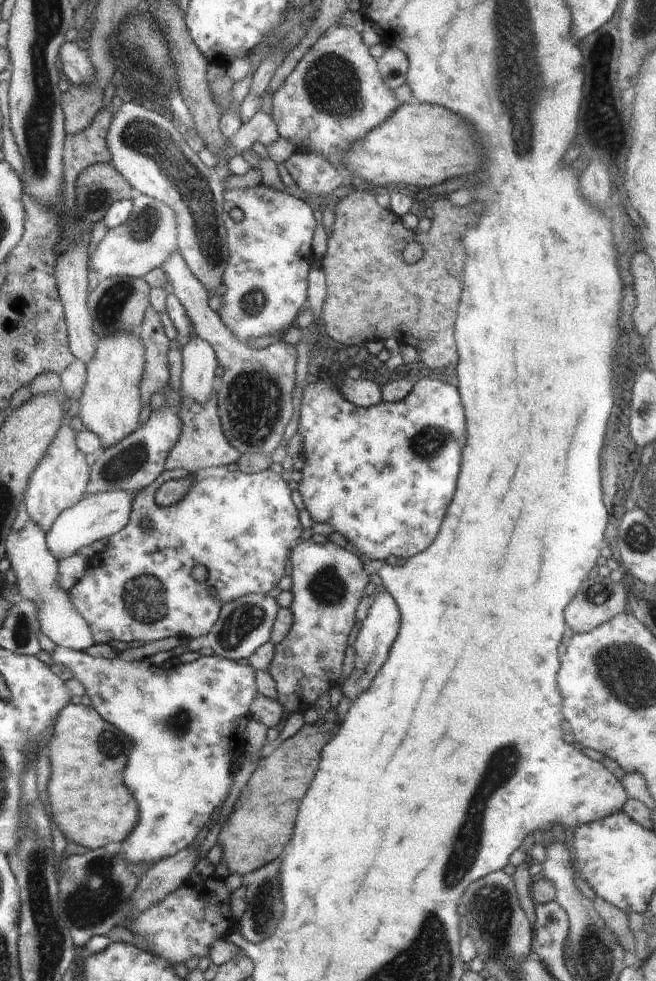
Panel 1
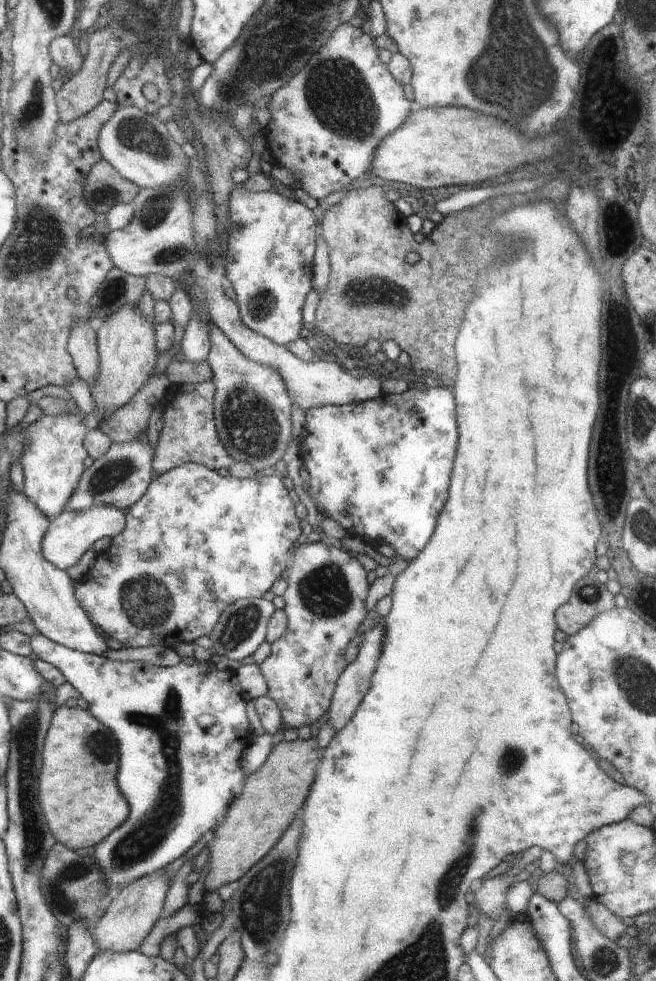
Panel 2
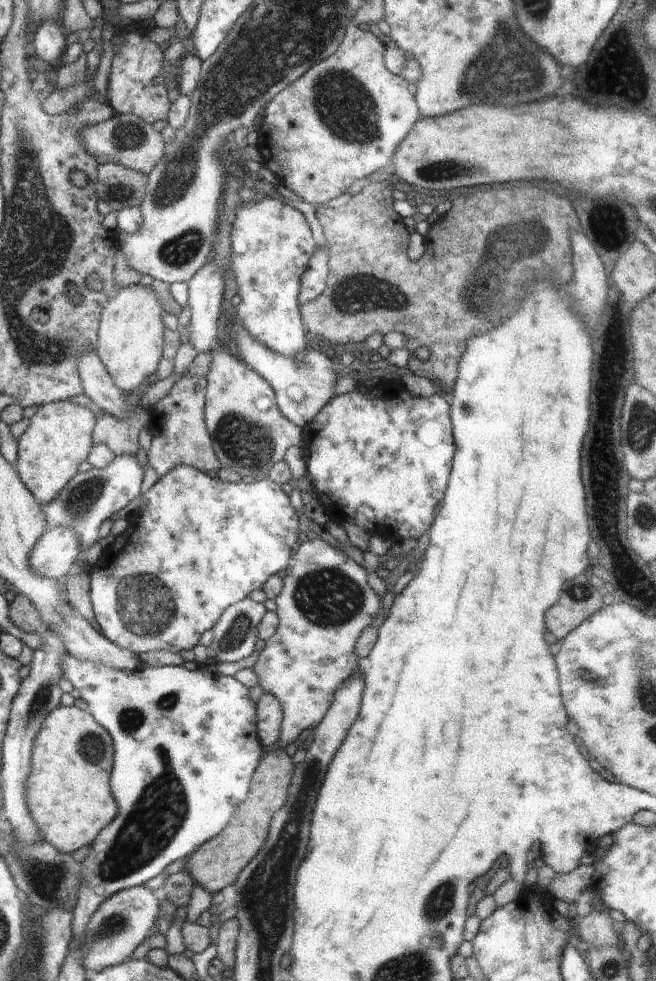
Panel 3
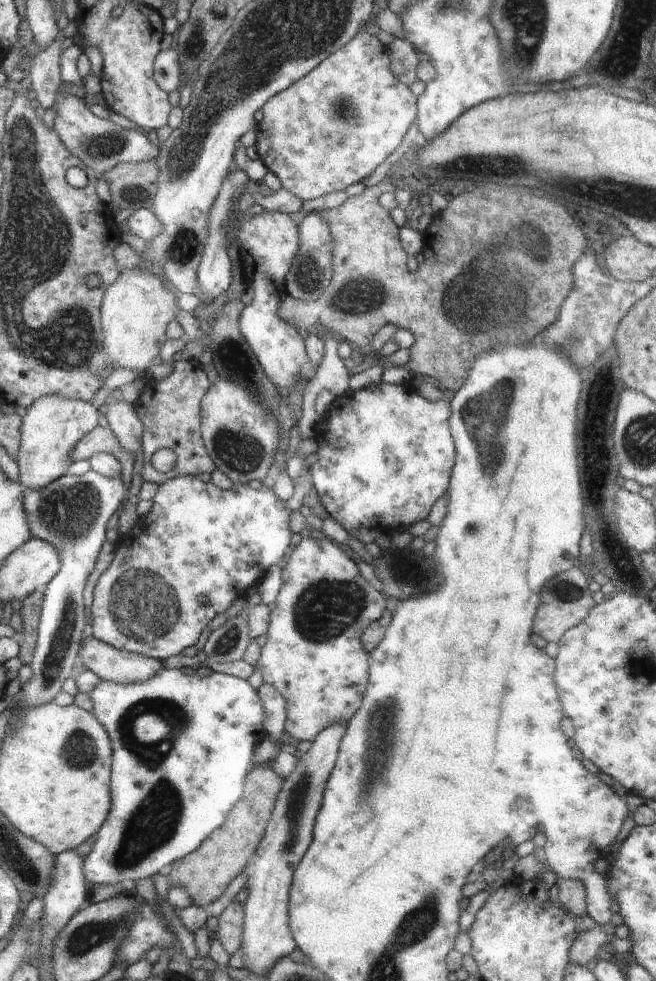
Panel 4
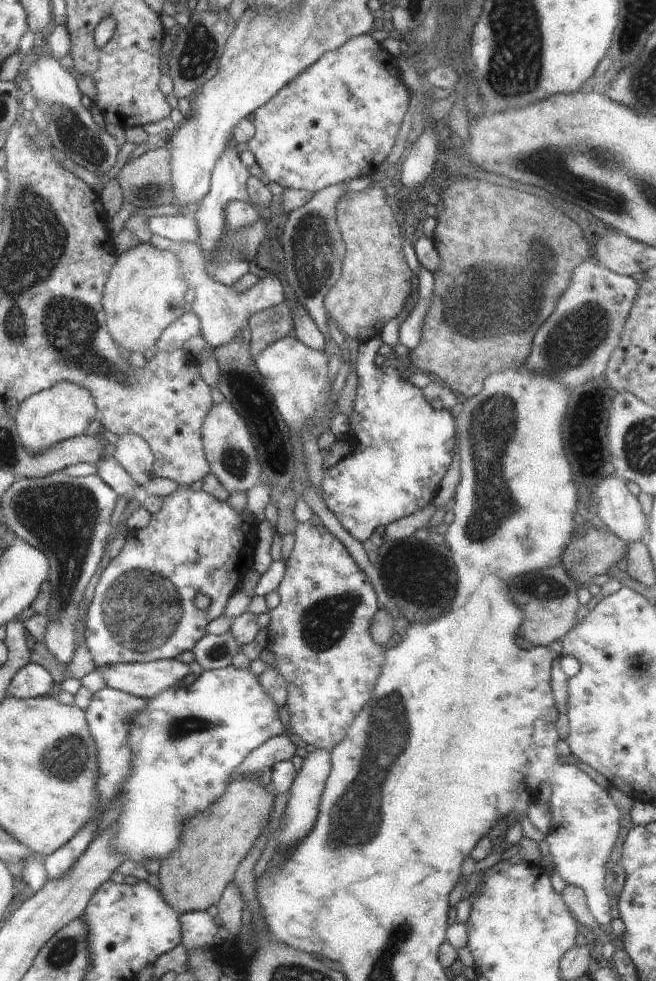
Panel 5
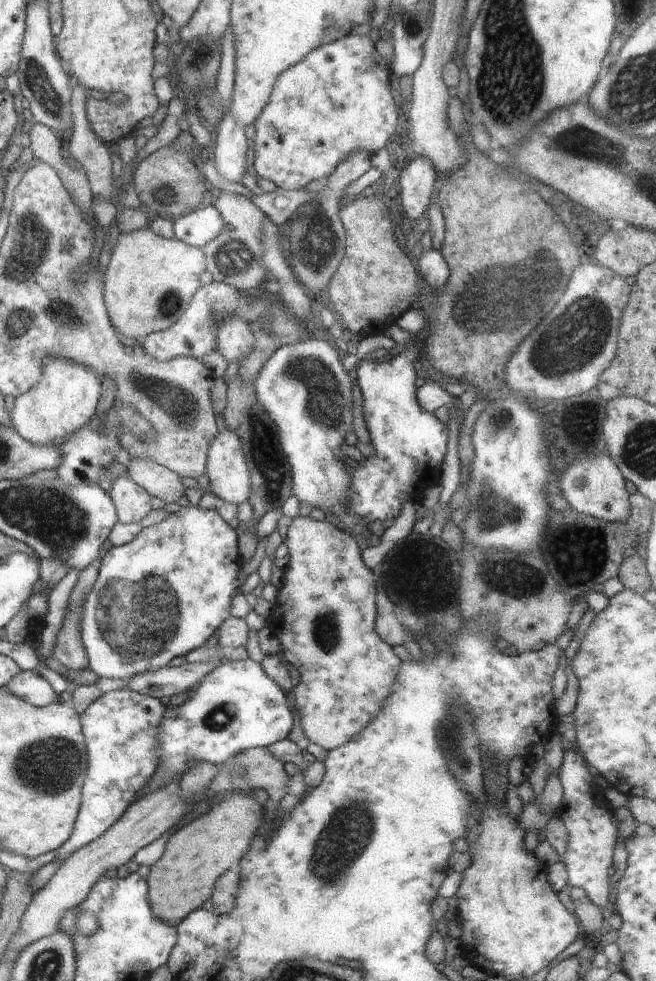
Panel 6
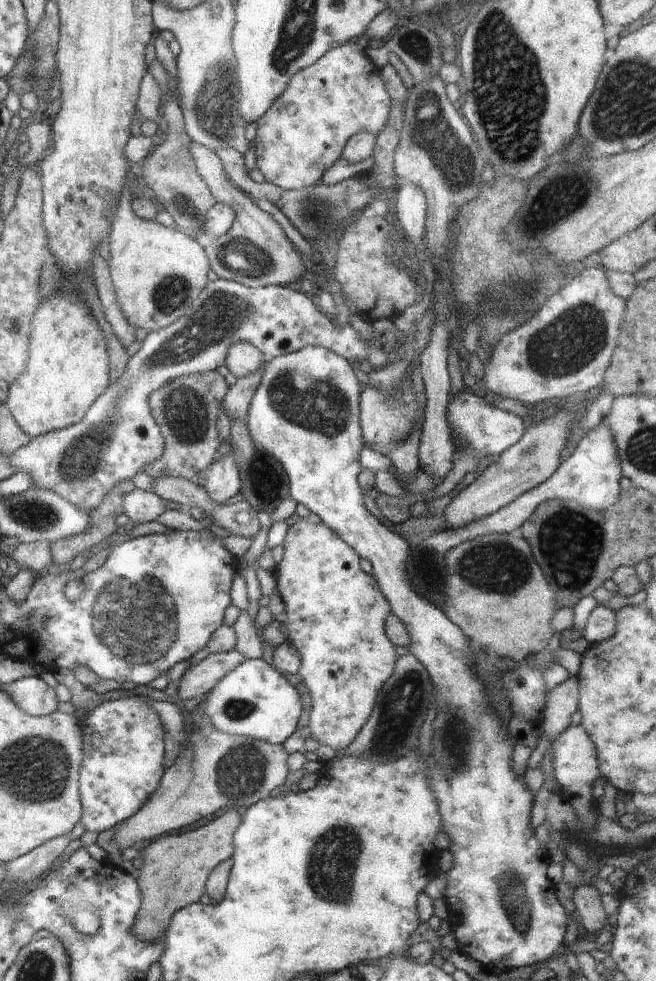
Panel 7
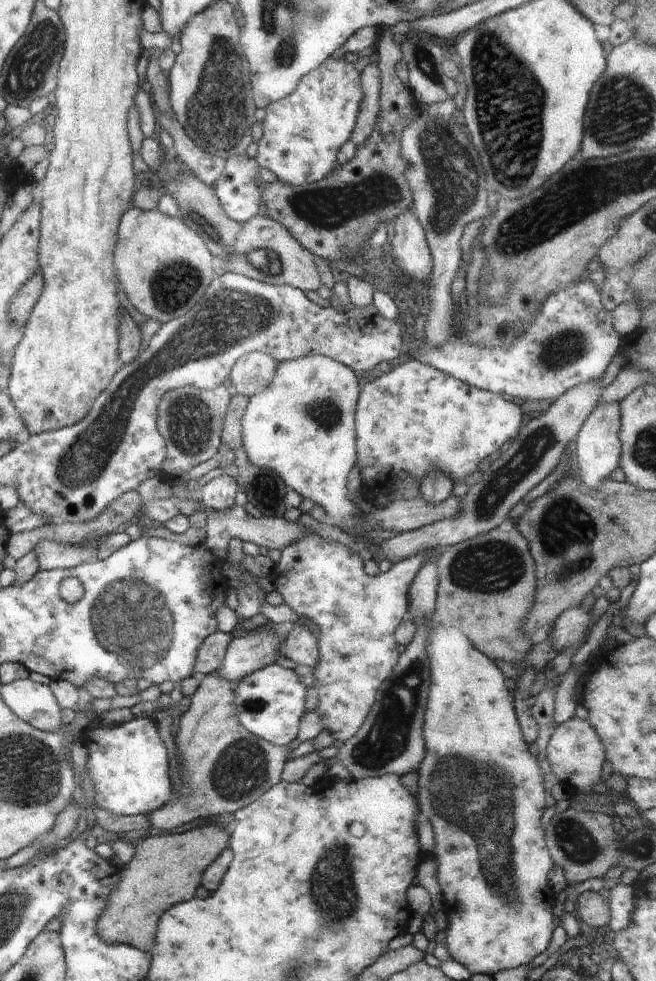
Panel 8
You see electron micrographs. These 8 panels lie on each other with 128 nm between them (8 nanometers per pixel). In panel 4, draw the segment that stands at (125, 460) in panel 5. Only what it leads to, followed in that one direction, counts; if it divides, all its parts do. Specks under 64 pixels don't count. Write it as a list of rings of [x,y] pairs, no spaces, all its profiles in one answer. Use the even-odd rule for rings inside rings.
[[[117,393],[103,404],[101,410],[122,449],[136,456],[142,445],[143,420],[135,406],[124,401]]]

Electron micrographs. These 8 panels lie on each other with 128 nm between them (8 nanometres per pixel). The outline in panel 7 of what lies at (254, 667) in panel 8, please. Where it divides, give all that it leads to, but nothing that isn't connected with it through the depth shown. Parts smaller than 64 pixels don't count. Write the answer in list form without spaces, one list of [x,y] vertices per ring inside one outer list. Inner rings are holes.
[[[233,651],[211,654],[199,662],[191,666],[182,674],[178,680],[178,695],[186,702],[188,699],[202,699],[212,688],[214,684],[224,678],[228,672],[232,672],[234,668],[238,668],[240,662],[244,662],[244,658],[240,652]]]

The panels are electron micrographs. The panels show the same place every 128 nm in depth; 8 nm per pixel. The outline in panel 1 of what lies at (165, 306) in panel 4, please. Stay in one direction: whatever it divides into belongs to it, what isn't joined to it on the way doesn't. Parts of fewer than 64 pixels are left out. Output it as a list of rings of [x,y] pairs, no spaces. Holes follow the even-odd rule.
[[[136,330],[116,331],[98,340],[94,358],[86,363],[86,383],[78,400],[80,411],[76,413],[82,424],[102,441],[102,450],[115,446],[136,431],[140,404],[140,380],[146,370],[146,349]]]

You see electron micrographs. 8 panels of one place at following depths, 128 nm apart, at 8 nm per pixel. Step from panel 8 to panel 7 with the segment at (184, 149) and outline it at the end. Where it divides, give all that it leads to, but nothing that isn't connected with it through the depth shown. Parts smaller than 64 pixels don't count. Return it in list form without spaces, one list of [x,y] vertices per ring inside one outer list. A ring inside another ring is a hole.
[[[193,142],[190,144],[190,152],[192,152],[192,158],[194,158],[196,170],[200,172],[200,176],[202,176],[202,179],[208,186],[212,197],[217,203],[226,204],[226,206],[230,206],[234,210],[234,223],[230,230],[216,238],[216,240],[213,240],[211,244],[205,244],[205,254],[209,261],[210,270],[219,279],[234,280],[257,287],[266,287],[273,284],[283,286],[283,284],[292,284],[292,282],[298,282],[300,278],[304,278],[306,276],[306,268],[300,256],[296,254],[294,244],[291,241],[289,242],[289,238],[284,233],[284,230],[282,230],[280,224],[274,220],[273,216],[260,210],[250,196],[229,181],[225,174],[225,168],[222,166],[218,156],[214,154],[214,151]]]

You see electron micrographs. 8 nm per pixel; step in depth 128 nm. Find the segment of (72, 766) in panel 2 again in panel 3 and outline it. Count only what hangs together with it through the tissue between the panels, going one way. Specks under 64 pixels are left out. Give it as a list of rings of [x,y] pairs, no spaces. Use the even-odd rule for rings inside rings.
[[[62,705],[50,712],[33,746],[32,770],[28,776],[28,806],[45,842],[64,853],[73,854],[80,848],[91,846],[96,836],[116,818],[118,804],[111,788],[114,762],[114,740],[90,713],[76,706],[69,708]]]

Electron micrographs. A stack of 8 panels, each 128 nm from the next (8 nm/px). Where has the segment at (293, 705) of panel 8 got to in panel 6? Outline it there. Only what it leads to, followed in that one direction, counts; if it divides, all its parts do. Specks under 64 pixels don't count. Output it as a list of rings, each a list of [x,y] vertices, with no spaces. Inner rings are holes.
[[[251,659],[230,660],[216,666],[212,672],[208,672],[208,676],[188,695],[186,702],[180,708],[166,707],[164,712],[164,718],[160,724],[161,732],[158,732],[160,764],[164,764],[164,768],[170,774],[180,774],[176,780],[170,780],[170,783],[180,781],[188,767],[197,761],[220,766],[220,764],[226,764],[238,752],[246,752],[252,748],[266,748],[270,744],[288,738],[293,727],[293,715],[288,708],[286,695],[282,688],[276,686],[264,674],[261,664]]]

